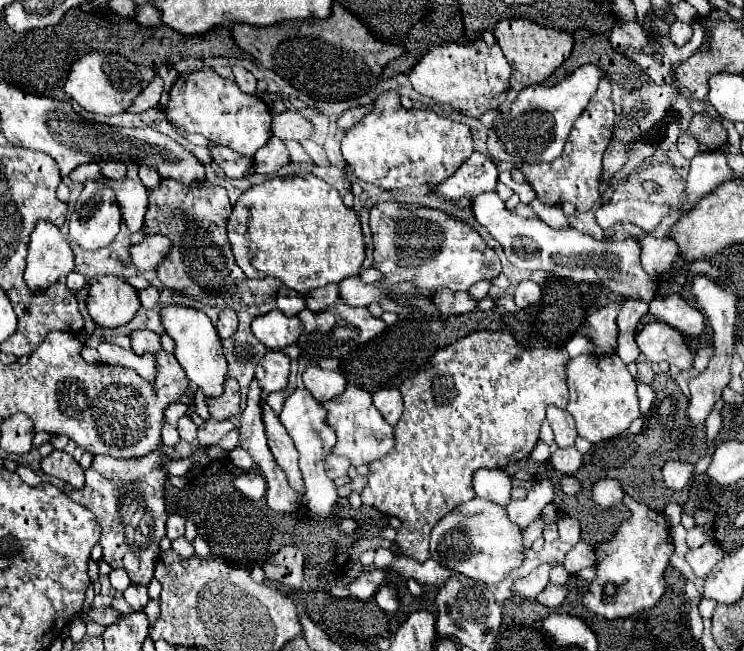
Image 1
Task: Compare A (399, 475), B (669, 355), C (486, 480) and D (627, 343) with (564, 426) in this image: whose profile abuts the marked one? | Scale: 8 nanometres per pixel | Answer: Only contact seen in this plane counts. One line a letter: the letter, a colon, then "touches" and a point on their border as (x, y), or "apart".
A: touches (550, 405)
B: apart
C: apart
D: apart

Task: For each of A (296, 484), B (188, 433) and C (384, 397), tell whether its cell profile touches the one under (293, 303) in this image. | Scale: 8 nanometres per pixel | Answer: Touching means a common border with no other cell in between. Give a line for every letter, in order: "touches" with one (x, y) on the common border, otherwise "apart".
A: apart
B: apart
C: apart

